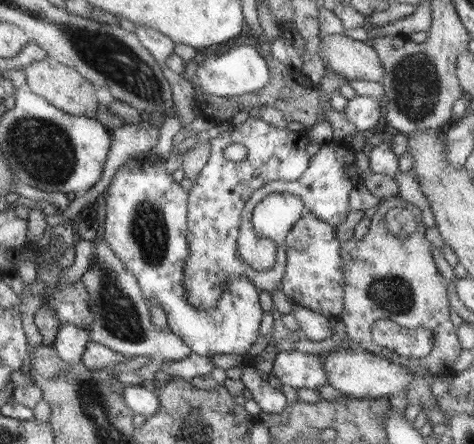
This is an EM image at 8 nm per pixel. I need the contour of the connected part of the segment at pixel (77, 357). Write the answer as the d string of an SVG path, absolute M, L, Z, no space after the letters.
M64 324L56 333L56 339L52 346L62 361L76 366L81 363L86 345L90 342L89 332L86 329L79 328L74 324Z

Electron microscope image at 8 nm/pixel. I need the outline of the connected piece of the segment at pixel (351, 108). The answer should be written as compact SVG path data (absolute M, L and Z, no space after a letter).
M356 94L347 105L343 112L348 122L354 124L358 131L374 128L378 123L384 121L384 109L378 99Z

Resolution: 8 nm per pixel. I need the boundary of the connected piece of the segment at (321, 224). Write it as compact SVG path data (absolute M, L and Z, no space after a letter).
M310 212L304 213L286 237L287 265L282 277L281 290L290 302L330 318L344 312L344 273L342 270L341 244L336 228Z

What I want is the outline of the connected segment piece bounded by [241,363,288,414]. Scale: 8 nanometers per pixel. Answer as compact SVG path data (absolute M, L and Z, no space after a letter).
M254 364L241 365L244 386L248 388L256 403L261 406L262 412L268 414L280 414L286 408L288 400L278 388L272 388L268 380L264 380L262 374L258 374Z

